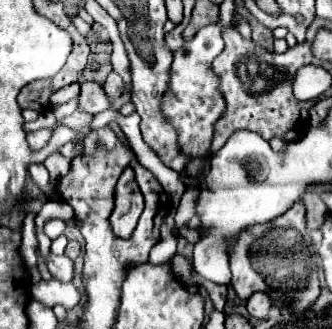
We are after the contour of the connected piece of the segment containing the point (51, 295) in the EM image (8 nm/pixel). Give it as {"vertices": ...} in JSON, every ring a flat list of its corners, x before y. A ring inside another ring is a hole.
{"vertices":[[53,278,49,282,41,280,39,284,33,284,31,298,43,302,49,308,53,308,55,304,63,304,66,310,71,310,79,302,79,292,73,284,63,284]]}

